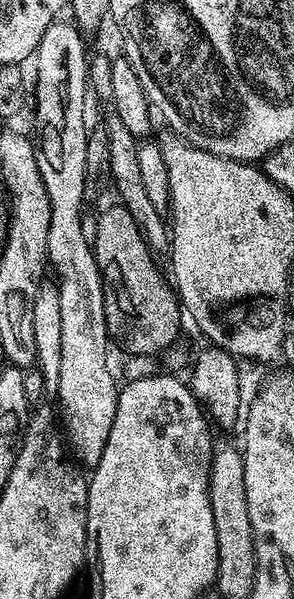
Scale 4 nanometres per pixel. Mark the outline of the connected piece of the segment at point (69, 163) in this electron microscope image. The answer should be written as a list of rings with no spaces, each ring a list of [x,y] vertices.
[[[54,21],[43,33],[37,46],[37,135],[35,134],[35,157],[39,174],[46,186],[47,201],[51,209],[50,229],[47,234],[48,266],[58,283],[60,302],[60,332],[62,334],[62,371],[56,398],[61,401],[59,419],[63,424],[63,435],[78,464],[92,469],[99,457],[103,457],[103,445],[111,434],[111,421],[115,421],[119,383],[113,380],[109,368],[111,336],[105,316],[105,290],[97,258],[93,256],[90,236],[85,235],[81,224],[81,207],[86,206],[83,195],[86,176],[87,143],[90,132],[85,129],[85,91],[90,90],[89,56],[81,31],[72,22]]]

